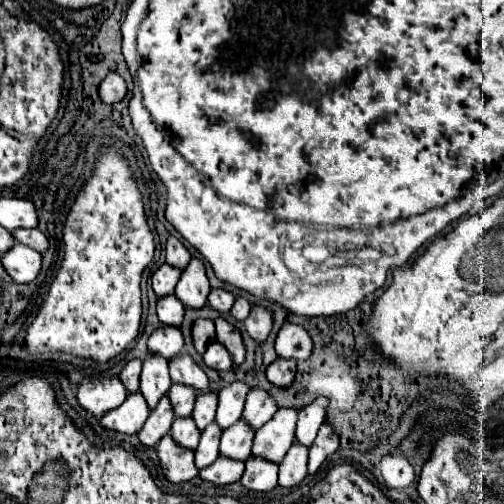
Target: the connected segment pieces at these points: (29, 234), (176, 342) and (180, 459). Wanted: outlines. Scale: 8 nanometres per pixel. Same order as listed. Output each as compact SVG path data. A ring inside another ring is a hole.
M20 228L20 230L14 230L12 236L14 236L14 240L16 240L18 244L30 246L32 250L36 250L36 252L40 252L40 254L48 248L48 238L46 238L38 228L32 228L32 230Z
M160 326L148 340L148 352L166 358L168 362L178 358L184 346L184 338L180 330L172 330L172 326Z
M164 436L156 448L158 460L162 466L162 474L166 480L174 484L190 482L194 476L198 476L196 466L192 466L192 450L180 450L176 442L172 442L172 436Z

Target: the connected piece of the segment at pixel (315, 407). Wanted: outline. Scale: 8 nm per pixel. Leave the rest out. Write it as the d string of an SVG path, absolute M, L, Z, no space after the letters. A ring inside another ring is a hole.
M318 398L318 402L308 404L298 412L298 424L296 424L296 442L310 448L320 424L324 424L324 398Z

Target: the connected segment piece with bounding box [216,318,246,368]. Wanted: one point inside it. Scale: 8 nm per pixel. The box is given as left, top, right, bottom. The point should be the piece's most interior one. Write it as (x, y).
(228, 336)

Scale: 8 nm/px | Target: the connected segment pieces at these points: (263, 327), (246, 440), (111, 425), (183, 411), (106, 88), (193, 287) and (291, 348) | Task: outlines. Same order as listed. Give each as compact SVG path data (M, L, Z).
M262 306L252 308L250 318L244 320L244 326L246 326L248 336L250 336L254 342L262 344L262 342L268 338L270 330L272 330L272 314L270 314L270 310L266 310L266 308L262 308Z
M236 422L236 426L230 426L228 430L222 432L220 456L246 462L250 458L252 438L254 438L254 430L248 430L248 426L244 426L244 422Z
M136 392L128 396L122 406L104 414L100 426L120 434L136 434L144 426L146 418L148 418L148 406L144 406L144 398L140 398L140 394Z
M172 384L168 398L170 398L170 404L172 404L176 418L186 418L192 414L192 406L194 406L194 398L196 398L194 390L188 390L186 386Z
M110 72L104 80L102 80L102 84L100 84L100 98L102 98L102 102L106 102L106 104L116 104L116 102L120 102L124 96L126 96L126 82L124 82L124 78L120 76L120 74L116 74L116 72Z
M192 258L188 270L182 272L182 278L176 286L176 298L186 308L202 308L210 294L210 282L206 278L204 264L198 258Z
M284 324L276 338L276 354L284 360L308 360L312 354L312 340L308 338L308 332L298 324Z

